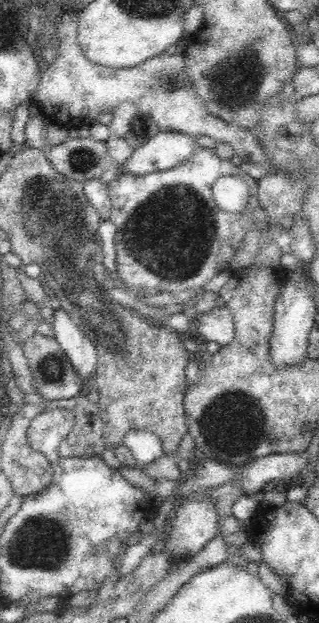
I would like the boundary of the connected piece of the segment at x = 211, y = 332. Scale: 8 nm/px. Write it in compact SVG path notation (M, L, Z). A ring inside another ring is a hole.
M225 306L215 307L208 313L201 313L197 316L196 320L192 322L192 330L190 333L182 337L186 338L187 336L194 336L197 340L203 339L207 342L217 342L217 344L225 346L229 344L235 336L235 323L233 317Z

